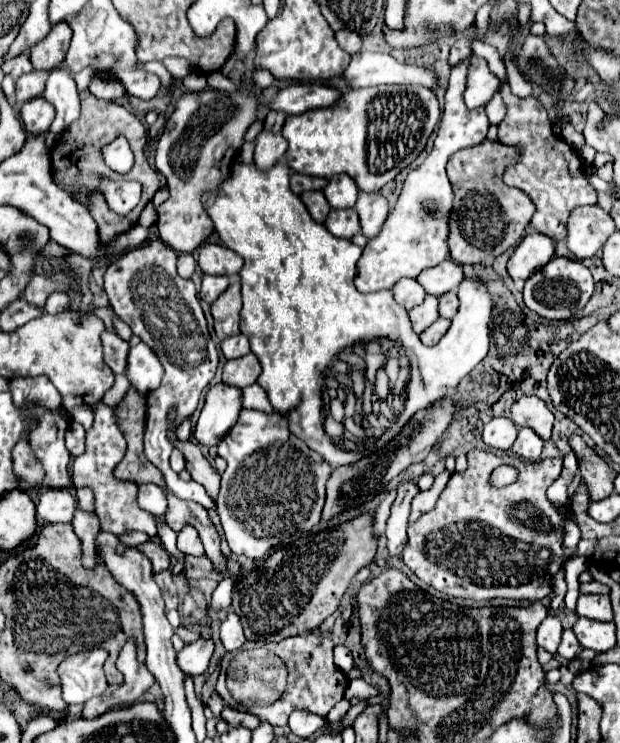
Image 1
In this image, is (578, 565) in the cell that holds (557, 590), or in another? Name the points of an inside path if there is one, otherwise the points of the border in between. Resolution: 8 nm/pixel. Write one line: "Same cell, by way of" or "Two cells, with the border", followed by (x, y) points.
Two cells, with the border (565, 563), (565, 579), (568, 587), (566, 597), (564, 598), (565, 606)

